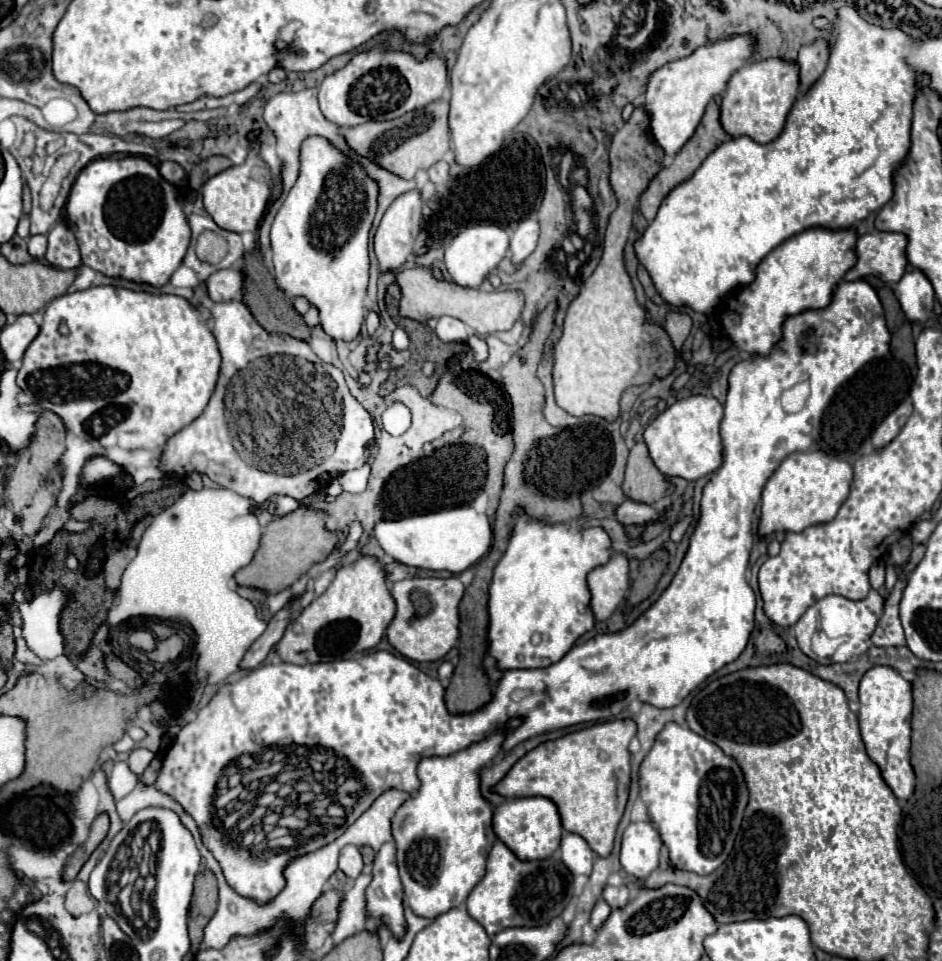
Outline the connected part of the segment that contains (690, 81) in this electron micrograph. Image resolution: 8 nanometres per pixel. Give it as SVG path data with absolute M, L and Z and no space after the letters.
M732 37L728 41L716 41L714 45L696 49L690 57L666 63L648 77L644 111L648 113L650 123L646 137L666 153L664 165L668 165L676 155L676 151L692 137L696 125L704 115L708 101L726 87L728 77L732 75L732 71L736 71L746 63L750 51L752 49L748 37Z

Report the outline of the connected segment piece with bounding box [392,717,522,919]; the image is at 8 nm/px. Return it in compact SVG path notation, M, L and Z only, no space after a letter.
M512 717L490 737L454 755L424 757L418 763L420 787L396 811L392 837L406 901L420 917L434 919L452 907L460 907L484 877L486 857L498 837L492 829L492 805L480 791L480 773L502 753L506 733L520 723L520 717Z

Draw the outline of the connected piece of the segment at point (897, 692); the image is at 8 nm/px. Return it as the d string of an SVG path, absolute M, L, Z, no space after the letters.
M872 667L860 681L860 731L870 759L880 767L882 779L892 789L896 799L908 799L916 785L916 775L910 765L910 715L912 715L912 685L890 667Z

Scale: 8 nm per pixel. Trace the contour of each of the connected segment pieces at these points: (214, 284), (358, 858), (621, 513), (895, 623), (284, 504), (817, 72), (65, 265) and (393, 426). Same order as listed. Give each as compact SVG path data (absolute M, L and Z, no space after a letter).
M222 269L206 279L206 289L212 301L236 301L242 297L242 273Z
M346 845L342 851L340 851L340 869L350 877L350 879L356 879L362 871L364 863L362 863L362 855L358 851L356 845Z
M624 501L614 511L614 519L622 525L646 525L646 523L654 521L658 515L660 513L654 507L634 503L634 501Z
M900 565L896 571L898 571L898 581L896 581L894 589L890 591L890 595L884 603L884 613L878 619L876 631L872 633L872 643L876 647L902 647L902 645L906 645L904 629L902 629L900 617L898 617L898 605L900 605L904 587L906 587L904 565Z
M274 497L272 501L270 501L270 513L272 515L276 515L276 517L284 517L284 515L288 515L288 513L292 513L294 509L298 509L300 507L300 503L296 501L296 499L292 499L292 497Z
M816 41L800 49L798 69L800 69L800 91L806 93L824 73L828 63L828 45L826 41Z
M62 221L48 233L46 261L56 269L78 269L82 263L76 237Z
M392 403L382 413L382 429L394 437L406 433L410 427L410 411L402 403Z

